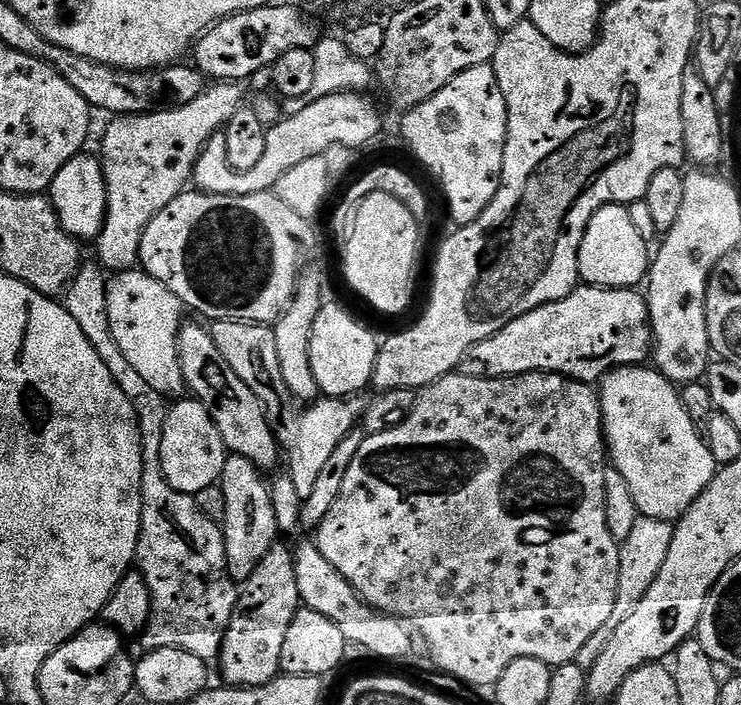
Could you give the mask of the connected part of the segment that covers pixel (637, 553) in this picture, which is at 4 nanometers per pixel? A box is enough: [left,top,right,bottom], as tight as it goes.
[575,515,674,670]

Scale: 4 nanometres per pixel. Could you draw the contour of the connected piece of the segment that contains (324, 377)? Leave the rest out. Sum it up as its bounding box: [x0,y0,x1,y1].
[310,302,378,398]

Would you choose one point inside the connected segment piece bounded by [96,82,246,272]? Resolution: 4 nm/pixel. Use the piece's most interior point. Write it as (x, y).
(148, 159)

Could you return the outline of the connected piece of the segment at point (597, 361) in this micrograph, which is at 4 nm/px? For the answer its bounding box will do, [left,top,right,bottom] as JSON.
[462,286,652,381]

